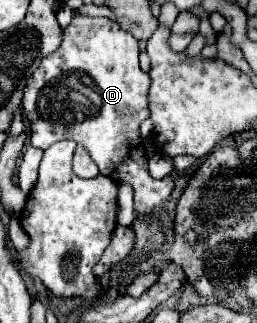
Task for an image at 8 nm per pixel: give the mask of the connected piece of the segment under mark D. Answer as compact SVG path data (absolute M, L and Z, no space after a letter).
M74 16L70 26L64 28L62 44L56 52L48 54L38 70L30 76L24 88L24 112L30 120L30 142L34 148L50 148L60 140L74 140L84 146L92 160L98 164L100 174L110 176L114 182L130 182L134 186L134 210L138 214L150 214L160 202L164 202L174 182L170 176L156 180L148 174L148 160L140 140L140 124L148 118L148 88L150 76L142 72L138 64L138 40L120 30L120 26L110 18L90 18L90 16Z

